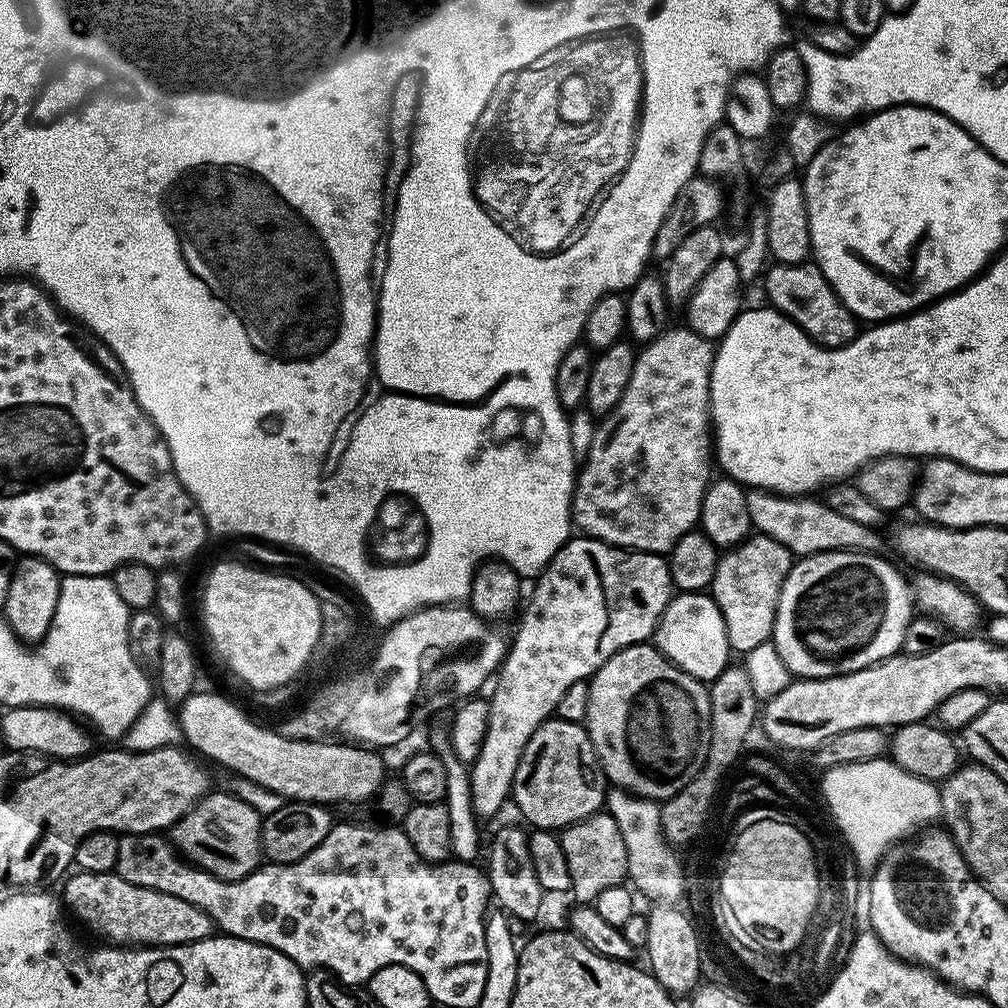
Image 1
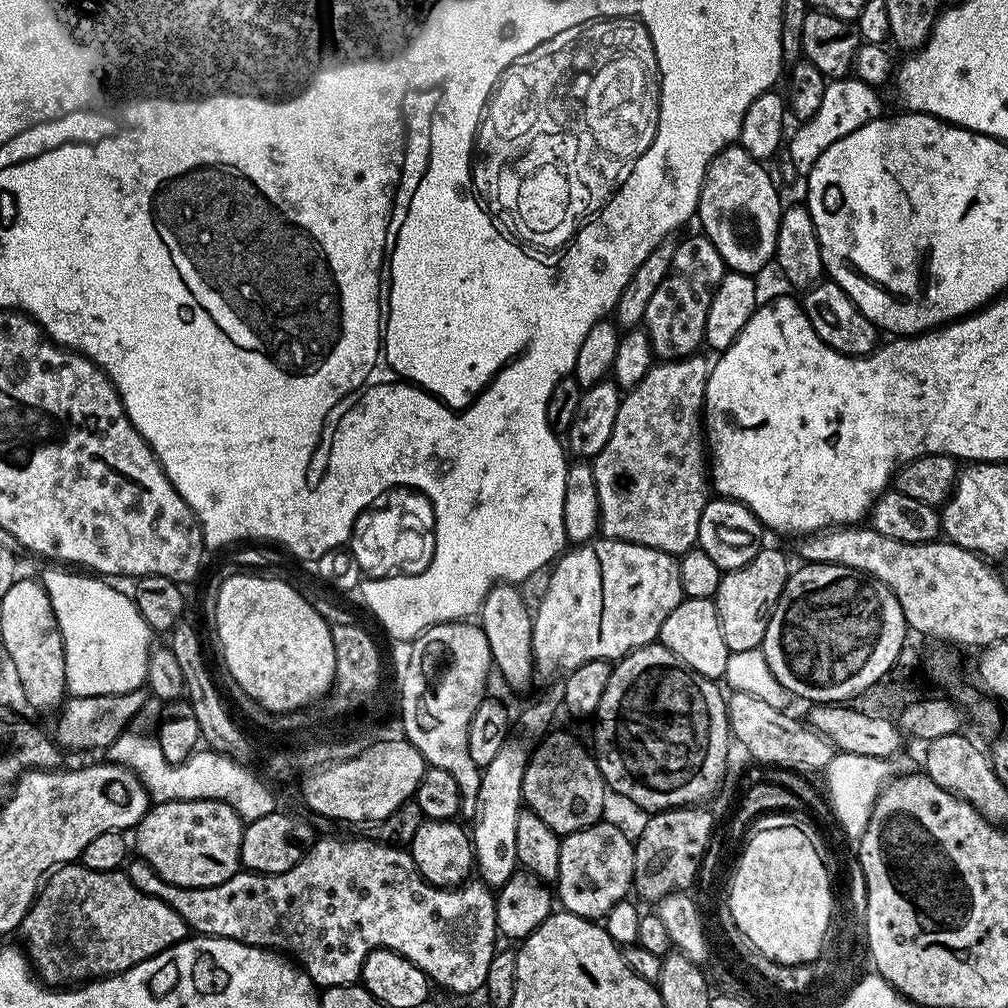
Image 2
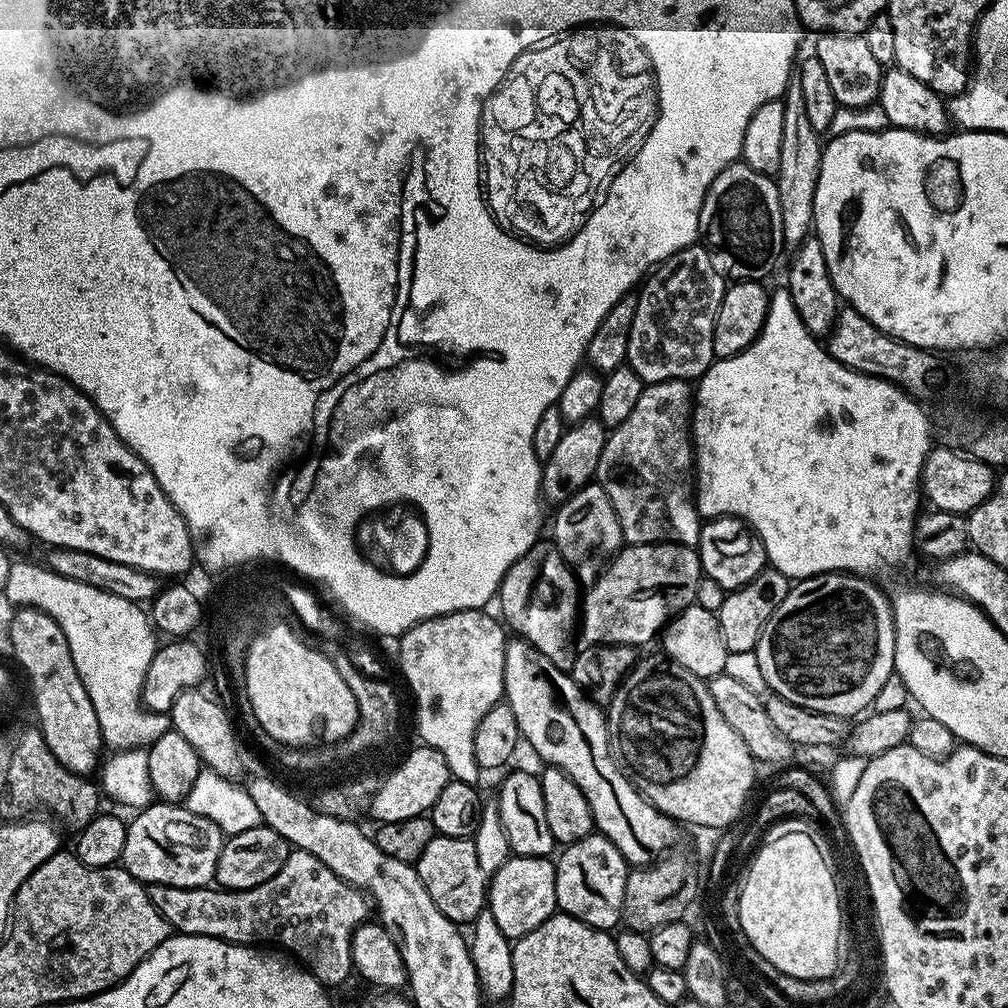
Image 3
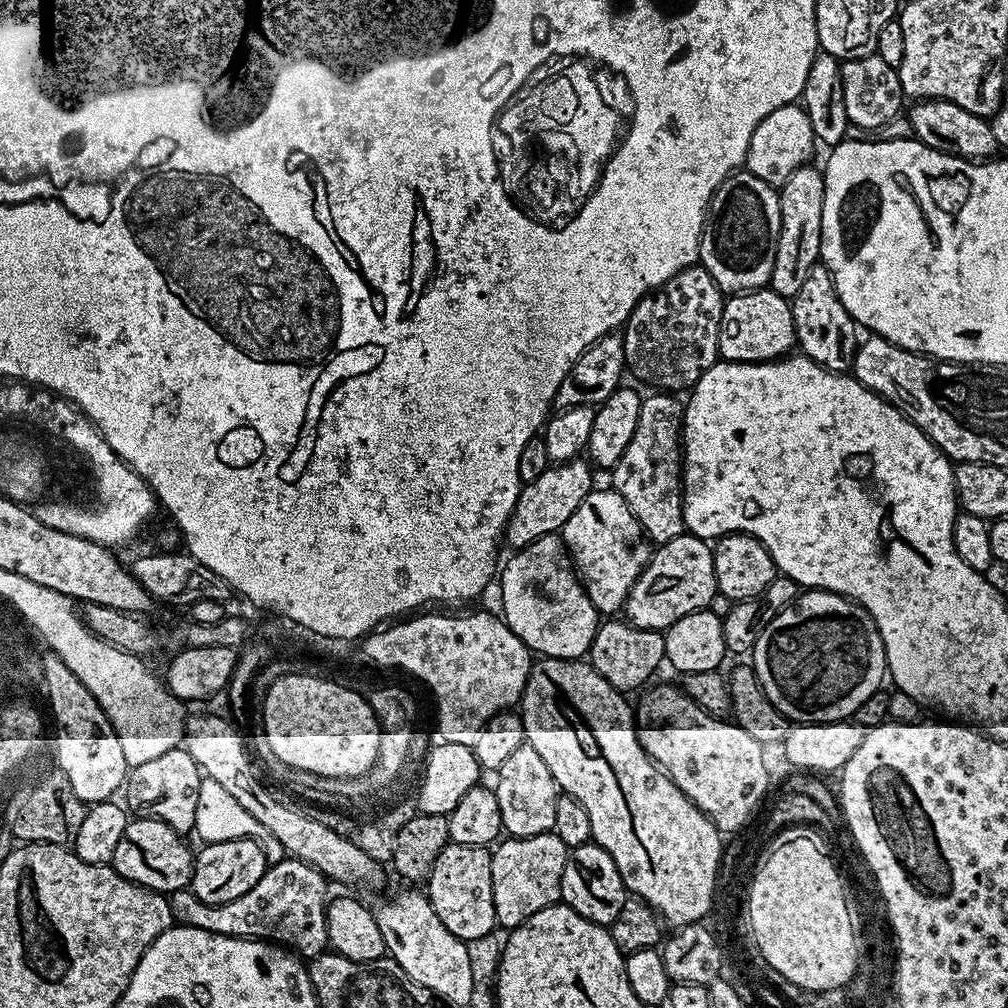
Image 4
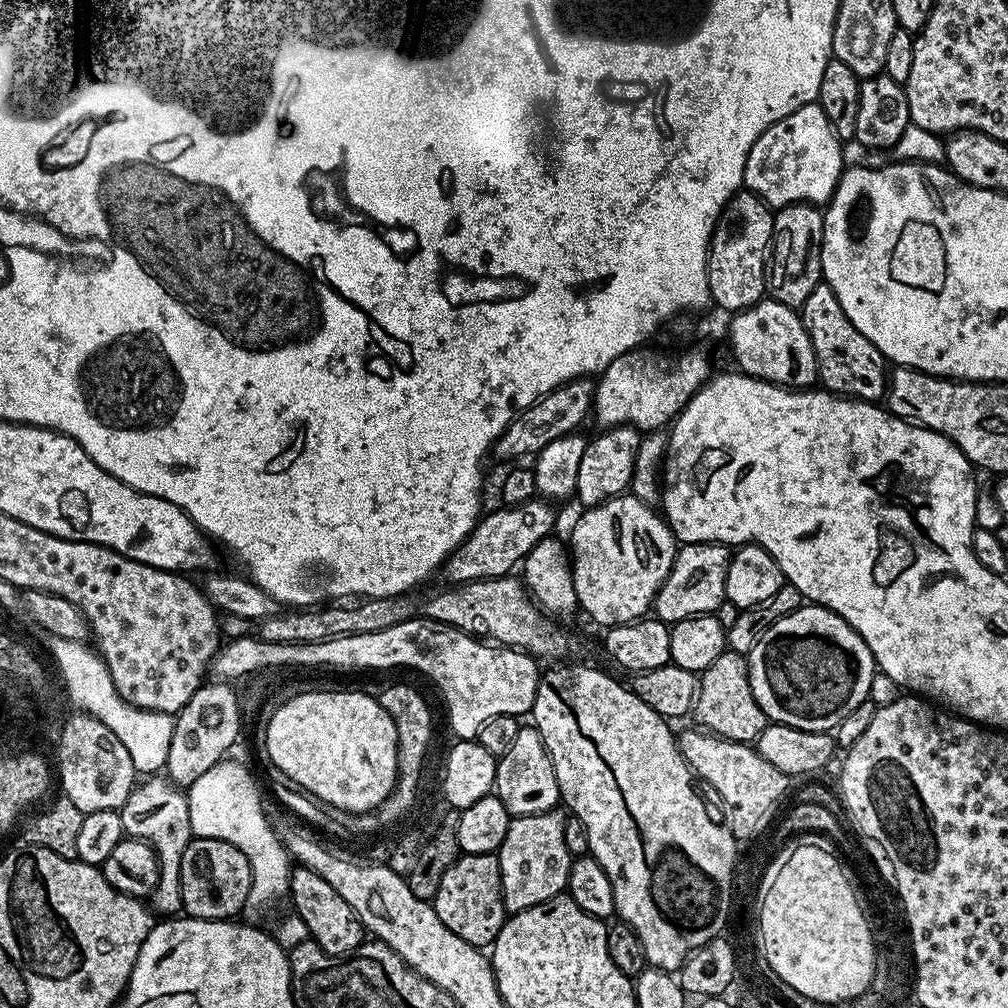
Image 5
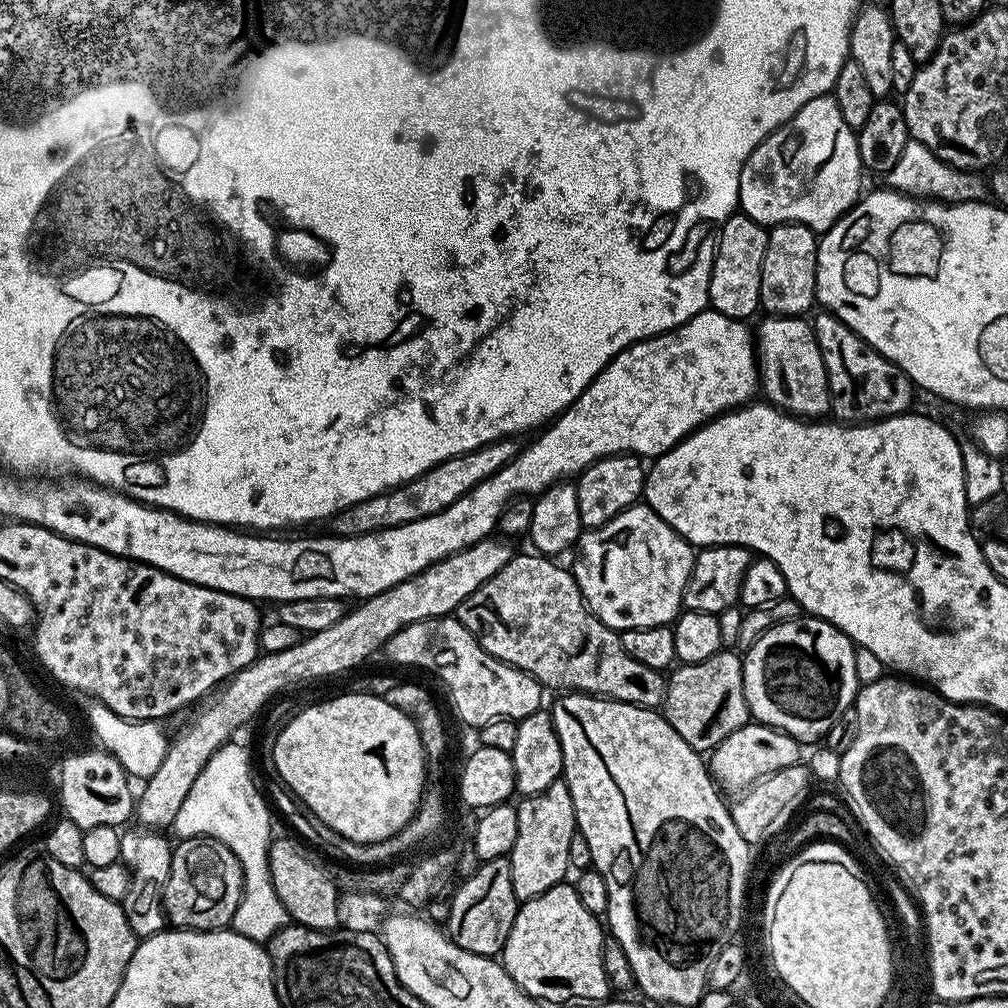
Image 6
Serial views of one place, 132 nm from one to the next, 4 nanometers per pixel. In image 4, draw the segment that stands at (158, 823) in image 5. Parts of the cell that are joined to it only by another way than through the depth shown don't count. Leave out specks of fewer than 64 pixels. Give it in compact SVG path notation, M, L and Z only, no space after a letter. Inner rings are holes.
M177 746L166 750L166 754L161 754L150 762L131 765L122 789L125 800L123 803L133 817L141 820L161 820L175 832L188 834L196 827L201 779L201 770L194 758L190 758L188 749Z

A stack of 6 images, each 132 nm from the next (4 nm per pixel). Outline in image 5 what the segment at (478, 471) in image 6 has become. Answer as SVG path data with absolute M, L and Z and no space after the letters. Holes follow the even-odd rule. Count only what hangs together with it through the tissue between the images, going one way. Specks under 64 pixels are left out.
M577 378L567 380L559 384L546 395L539 396L529 408L521 408L510 423L504 428L503 434L497 438L490 452L500 460L512 460L508 462L520 462L523 456L531 457L542 450L542 446L548 446L550 442L562 436L569 436L577 431L576 428L584 419L591 417L594 412L596 398L596 385L591 379Z

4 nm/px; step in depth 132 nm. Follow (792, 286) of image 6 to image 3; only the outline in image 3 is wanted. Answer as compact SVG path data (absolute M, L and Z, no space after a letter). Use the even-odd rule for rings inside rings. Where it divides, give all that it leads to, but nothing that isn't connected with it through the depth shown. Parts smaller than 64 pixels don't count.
M799 75L788 78L788 85L782 97L784 119L782 125L782 158L774 177L778 186L778 206L782 206L782 234L785 249L795 250L803 240L809 239L814 225L814 190L818 186L820 159L824 153L822 136L810 126L806 106L802 99L802 82Z

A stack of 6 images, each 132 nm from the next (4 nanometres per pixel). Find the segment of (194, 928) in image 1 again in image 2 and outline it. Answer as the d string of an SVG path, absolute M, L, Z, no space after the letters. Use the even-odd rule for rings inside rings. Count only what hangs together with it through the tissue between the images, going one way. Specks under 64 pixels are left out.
M79 862L61 864L47 877L18 932L24 935L22 947L37 977L48 986L76 986L105 976L117 976L190 936L188 923L166 902L142 894L142 890L130 882L127 871L90 870Z

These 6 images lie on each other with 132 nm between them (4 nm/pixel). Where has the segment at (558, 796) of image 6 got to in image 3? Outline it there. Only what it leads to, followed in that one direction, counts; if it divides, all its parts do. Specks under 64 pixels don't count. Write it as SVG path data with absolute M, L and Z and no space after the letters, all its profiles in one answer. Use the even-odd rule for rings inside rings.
M512 854L498 871L490 876L488 903L499 930L508 941L522 939L530 930L538 930L557 911L556 865L546 856L517 856Z

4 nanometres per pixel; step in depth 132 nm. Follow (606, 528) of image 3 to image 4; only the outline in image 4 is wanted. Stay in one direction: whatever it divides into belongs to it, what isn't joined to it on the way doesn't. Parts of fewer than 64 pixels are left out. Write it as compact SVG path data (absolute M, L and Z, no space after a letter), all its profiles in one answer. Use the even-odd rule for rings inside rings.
M608 486L597 487L586 494L586 498L582 498L582 506L570 514L570 522L566 522L562 529L562 537L567 555L582 577L584 590L593 606L600 614L619 613L616 611L627 605L630 590L654 551L642 526L634 514L630 514L630 506L622 502L622 494Z

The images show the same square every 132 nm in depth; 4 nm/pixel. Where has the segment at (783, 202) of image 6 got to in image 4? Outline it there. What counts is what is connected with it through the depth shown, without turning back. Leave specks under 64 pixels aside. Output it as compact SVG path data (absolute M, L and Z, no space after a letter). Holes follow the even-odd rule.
M799 103L787 104L774 110L774 114L766 114L766 118L758 122L744 159L746 171L762 178L762 182L767 184L785 184L794 170L805 167L811 161L808 159L812 156L812 147L817 147L817 144L810 118L804 113L803 107Z

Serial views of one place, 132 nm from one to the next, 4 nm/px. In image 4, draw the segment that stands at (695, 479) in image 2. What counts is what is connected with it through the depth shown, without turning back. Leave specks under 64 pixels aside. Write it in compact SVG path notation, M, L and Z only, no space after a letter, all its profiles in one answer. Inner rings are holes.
M656 390L640 401L638 426L622 458L610 470L612 491L622 494L630 514L642 526L645 536L659 546L685 535L684 466L682 463L682 425L684 404L681 397Z

